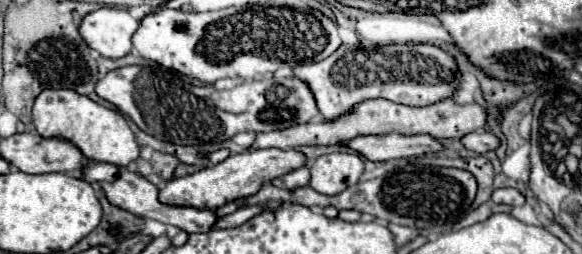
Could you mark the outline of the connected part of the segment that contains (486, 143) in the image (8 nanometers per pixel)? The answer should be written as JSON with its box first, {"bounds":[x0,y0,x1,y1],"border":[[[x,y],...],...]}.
{"bounds":[461,132,499,154],"border":[[[469,132],[461,138],[461,144],[477,154],[485,154],[485,152],[495,150],[499,146],[499,138],[489,132]]]}

